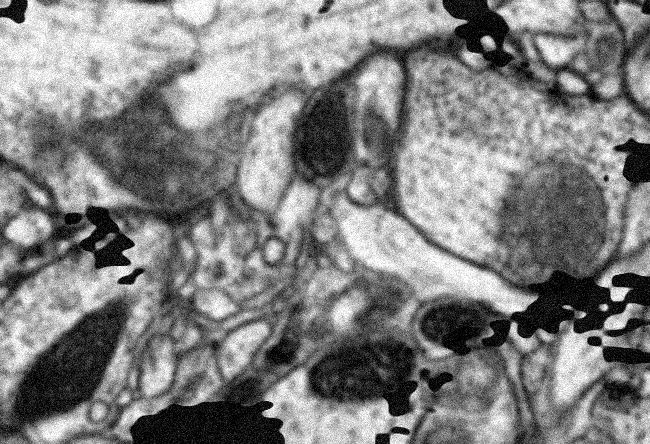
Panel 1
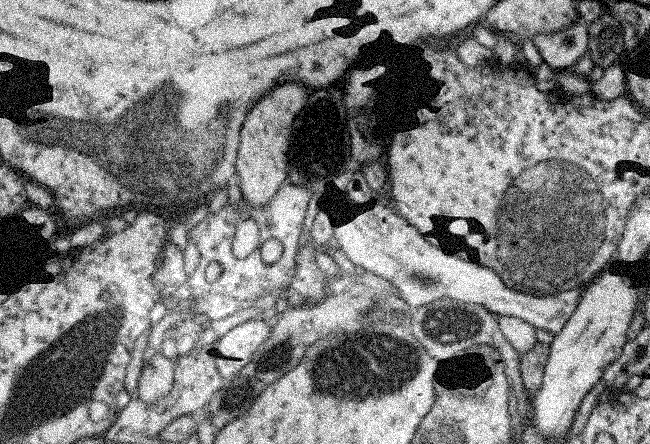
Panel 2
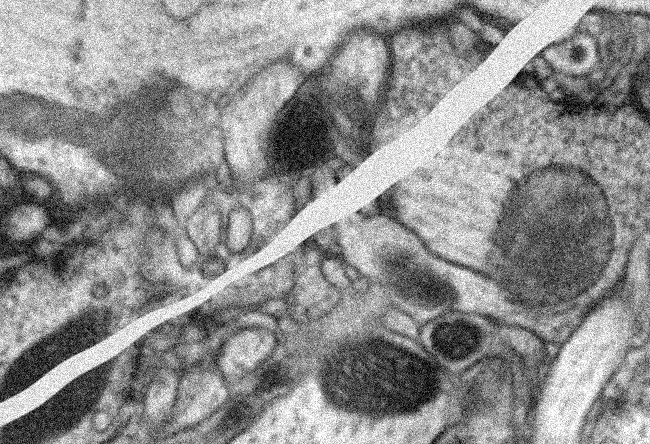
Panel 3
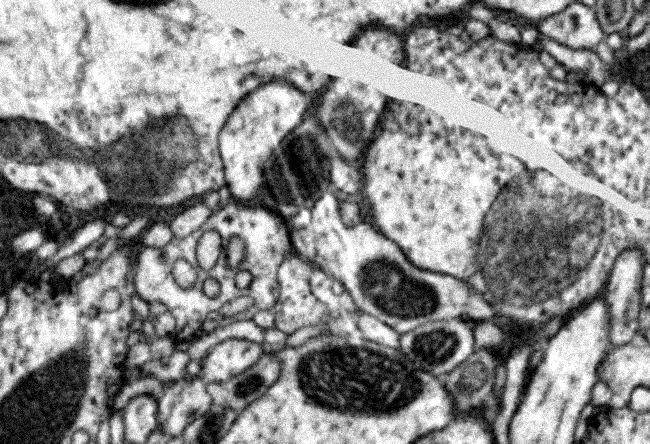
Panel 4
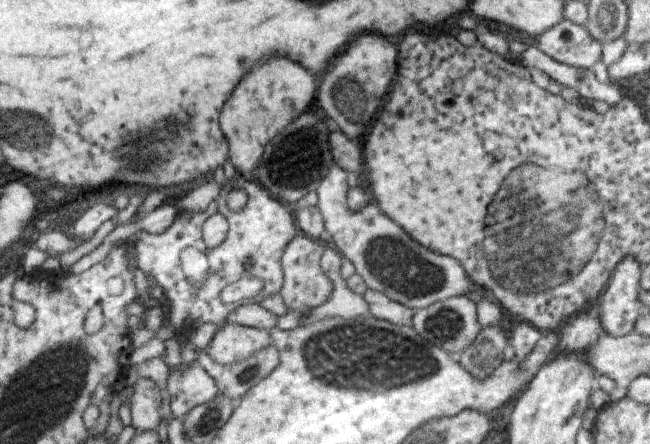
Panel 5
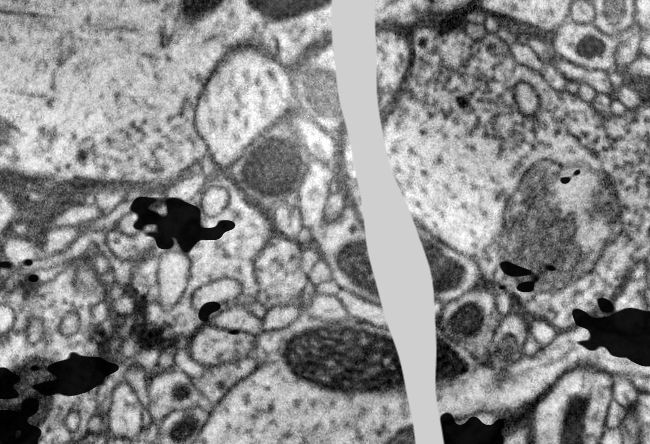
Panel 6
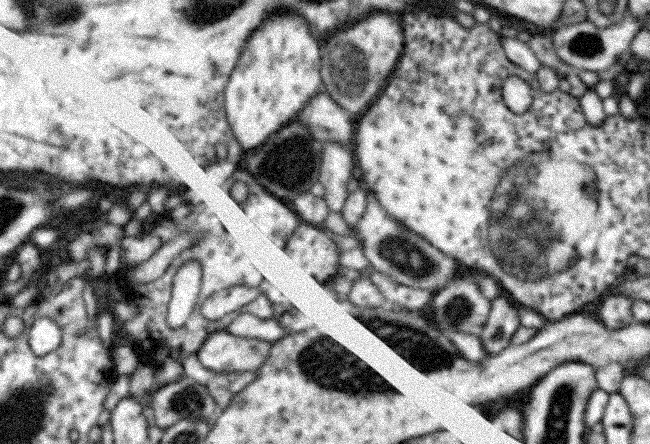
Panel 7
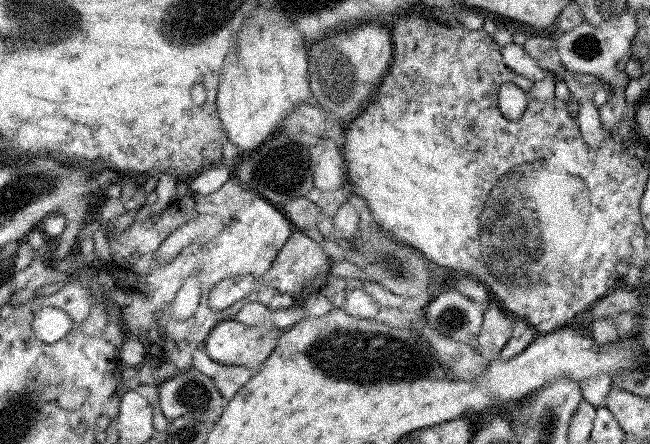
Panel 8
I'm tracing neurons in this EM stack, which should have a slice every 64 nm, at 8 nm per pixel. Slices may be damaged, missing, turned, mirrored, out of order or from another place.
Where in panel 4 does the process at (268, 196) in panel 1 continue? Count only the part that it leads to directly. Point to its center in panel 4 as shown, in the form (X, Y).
(269, 117)

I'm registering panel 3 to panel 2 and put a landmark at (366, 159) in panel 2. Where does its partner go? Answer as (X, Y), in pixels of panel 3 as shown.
(355, 144)

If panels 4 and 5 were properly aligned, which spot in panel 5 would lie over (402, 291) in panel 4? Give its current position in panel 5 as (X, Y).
(412, 270)

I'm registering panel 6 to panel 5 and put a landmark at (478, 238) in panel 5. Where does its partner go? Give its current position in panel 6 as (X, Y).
(499, 235)

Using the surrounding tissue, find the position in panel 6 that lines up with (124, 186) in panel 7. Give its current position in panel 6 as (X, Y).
(105, 179)

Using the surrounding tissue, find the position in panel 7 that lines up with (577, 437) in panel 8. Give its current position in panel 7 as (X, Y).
(589, 422)

